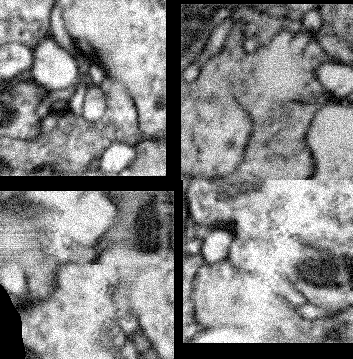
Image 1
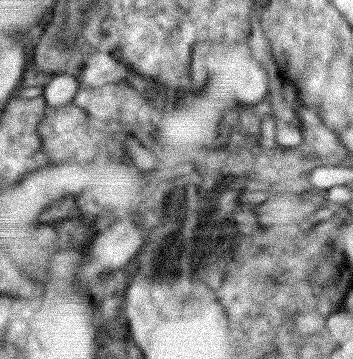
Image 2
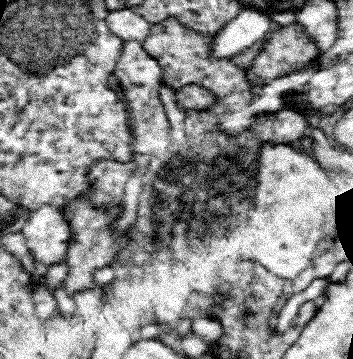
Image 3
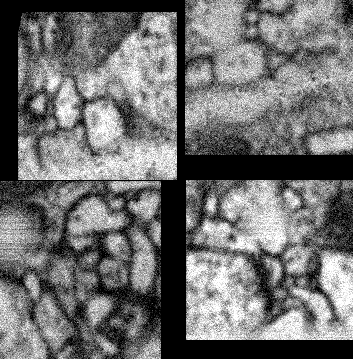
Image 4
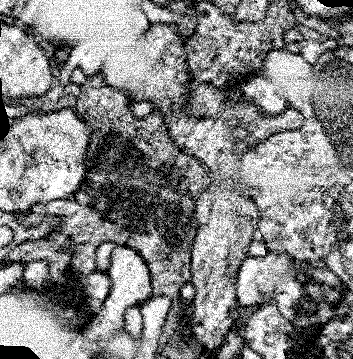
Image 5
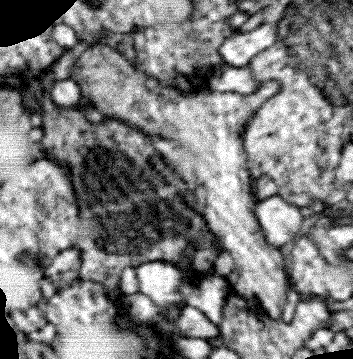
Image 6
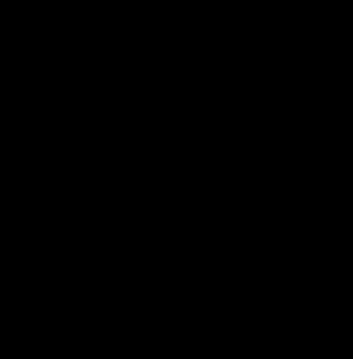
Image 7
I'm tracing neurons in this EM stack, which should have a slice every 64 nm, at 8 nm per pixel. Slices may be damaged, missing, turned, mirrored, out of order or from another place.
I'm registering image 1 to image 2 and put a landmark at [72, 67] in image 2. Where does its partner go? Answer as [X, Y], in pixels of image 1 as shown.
[226, 222]

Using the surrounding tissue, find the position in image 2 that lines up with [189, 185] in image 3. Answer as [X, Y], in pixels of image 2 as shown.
[183, 218]

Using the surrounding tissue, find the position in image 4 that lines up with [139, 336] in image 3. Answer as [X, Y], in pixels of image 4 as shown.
[124, 200]

